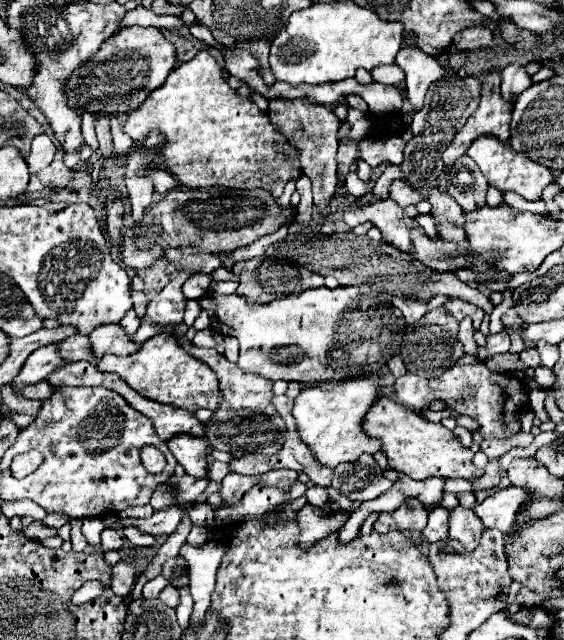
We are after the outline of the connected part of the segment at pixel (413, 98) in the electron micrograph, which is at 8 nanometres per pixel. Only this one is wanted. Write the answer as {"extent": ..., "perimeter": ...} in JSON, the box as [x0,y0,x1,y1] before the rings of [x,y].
{"extent":[396,46,446,110],"perimeter":[[[404,46],[396,56],[396,64],[406,74],[408,100],[420,110],[428,86],[434,80],[440,80],[446,76],[444,60],[436,56],[426,56],[426,52],[422,52],[420,48]]]}

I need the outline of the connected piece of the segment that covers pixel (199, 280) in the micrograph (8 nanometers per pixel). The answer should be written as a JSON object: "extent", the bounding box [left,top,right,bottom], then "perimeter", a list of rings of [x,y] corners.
{"extent":[182,274,212,300],"perimeter":[[[196,274],[196,276],[192,276],[192,278],[186,280],[182,292],[184,292],[186,298],[194,298],[196,300],[196,298],[200,298],[200,296],[206,294],[210,282],[212,282],[210,274]]]}

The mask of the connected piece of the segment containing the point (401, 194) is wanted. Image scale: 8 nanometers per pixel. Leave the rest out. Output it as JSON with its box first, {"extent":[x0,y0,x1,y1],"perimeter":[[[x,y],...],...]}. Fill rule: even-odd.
{"extent":[390,180,424,206],"perimeter":[[[394,180],[390,186],[390,196],[400,204],[400,206],[410,206],[410,204],[418,204],[424,200],[424,196],[420,192],[416,192],[410,184],[406,184],[404,180]]]}

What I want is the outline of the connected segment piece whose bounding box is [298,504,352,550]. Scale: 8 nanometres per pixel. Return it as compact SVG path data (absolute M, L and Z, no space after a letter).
M306 504L298 512L298 526L300 526L300 536L298 536L298 546L302 550L310 550L314 544L324 540L324 536L334 534L338 528L346 524L350 518L352 510L340 510L332 516L326 516L320 508L314 508Z

